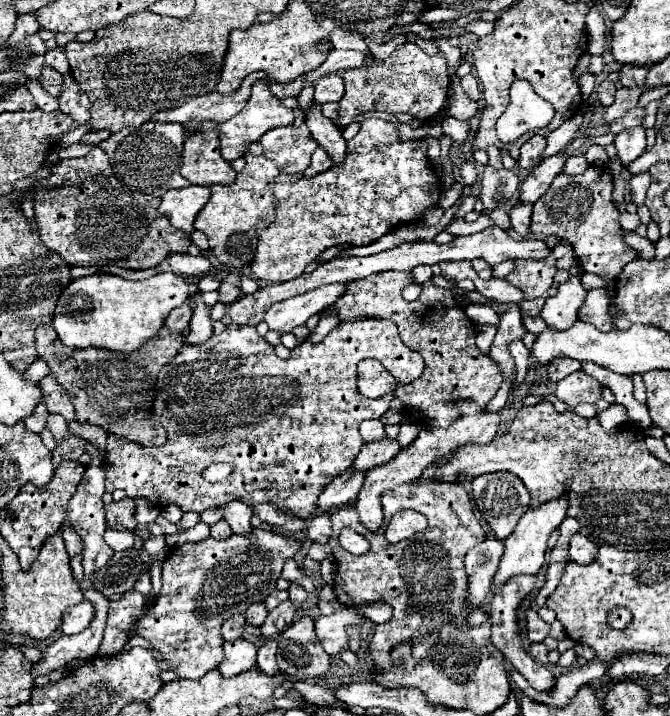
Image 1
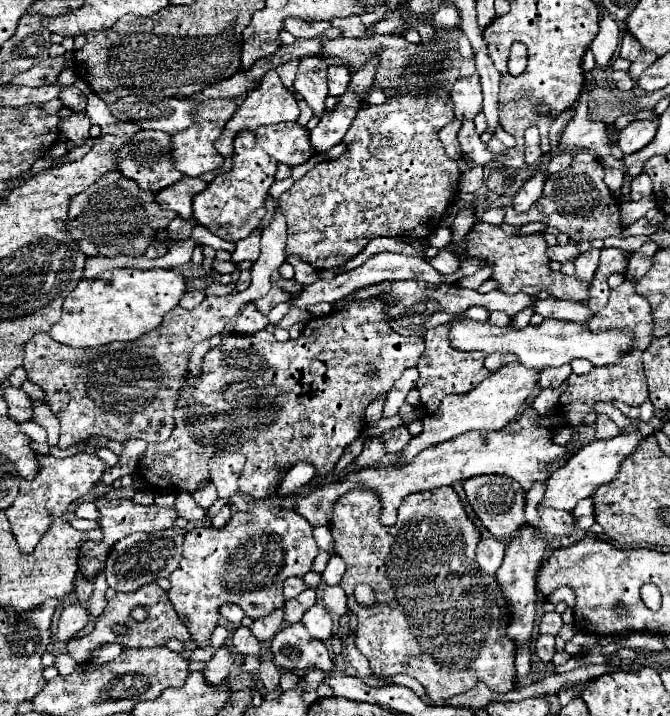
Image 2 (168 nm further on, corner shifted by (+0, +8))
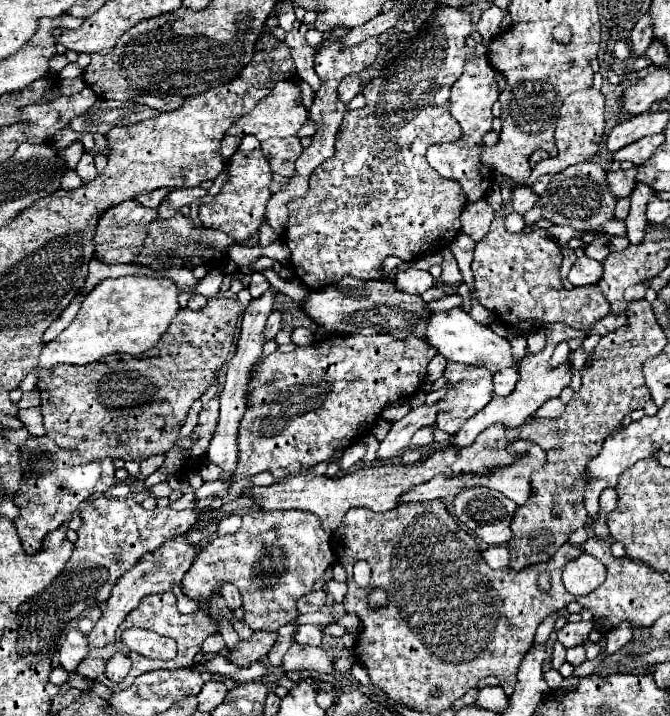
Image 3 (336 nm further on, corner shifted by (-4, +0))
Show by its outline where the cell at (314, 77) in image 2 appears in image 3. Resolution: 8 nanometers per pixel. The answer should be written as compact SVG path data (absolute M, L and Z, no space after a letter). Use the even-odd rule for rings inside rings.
M294 21L294 29L290 33L286 33L286 43L292 51L292 59L294 59L294 65L296 65L296 73L302 81L310 83L312 89L320 87L320 79L314 71L314 47L310 47L304 39L308 31L308 25L304 25L302 21Z

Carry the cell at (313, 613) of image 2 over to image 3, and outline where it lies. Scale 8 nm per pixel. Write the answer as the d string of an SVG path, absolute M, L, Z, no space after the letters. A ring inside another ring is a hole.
M300 625L298 631L294 633L294 643L320 647L322 637L324 637L324 635L322 635L322 631L320 631L320 625Z

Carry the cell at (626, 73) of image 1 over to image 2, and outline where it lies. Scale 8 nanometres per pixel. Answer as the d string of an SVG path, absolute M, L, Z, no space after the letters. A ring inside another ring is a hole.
M624 35L622 45L620 45L620 57L628 61L636 61L640 53L642 53L642 47L636 45L636 39L630 39L630 35Z

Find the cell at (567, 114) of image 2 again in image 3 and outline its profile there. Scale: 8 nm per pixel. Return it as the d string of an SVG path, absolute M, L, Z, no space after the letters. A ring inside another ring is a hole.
M516 187L512 193L512 207L516 213L524 215L526 211L532 209L532 205L538 201L540 197L536 197L536 193L530 187Z

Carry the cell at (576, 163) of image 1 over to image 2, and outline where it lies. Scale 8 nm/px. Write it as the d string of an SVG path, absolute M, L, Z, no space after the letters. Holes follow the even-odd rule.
M568 151L566 153L560 153L560 155L554 155L552 161L550 161L550 165L548 165L548 173L558 173L558 171L566 169L572 161L574 161L574 157Z

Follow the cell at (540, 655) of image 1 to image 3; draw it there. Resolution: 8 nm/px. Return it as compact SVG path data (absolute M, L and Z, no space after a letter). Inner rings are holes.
M556 641L554 649L552 649L552 667L560 669L564 661L566 661L566 647L560 641Z

